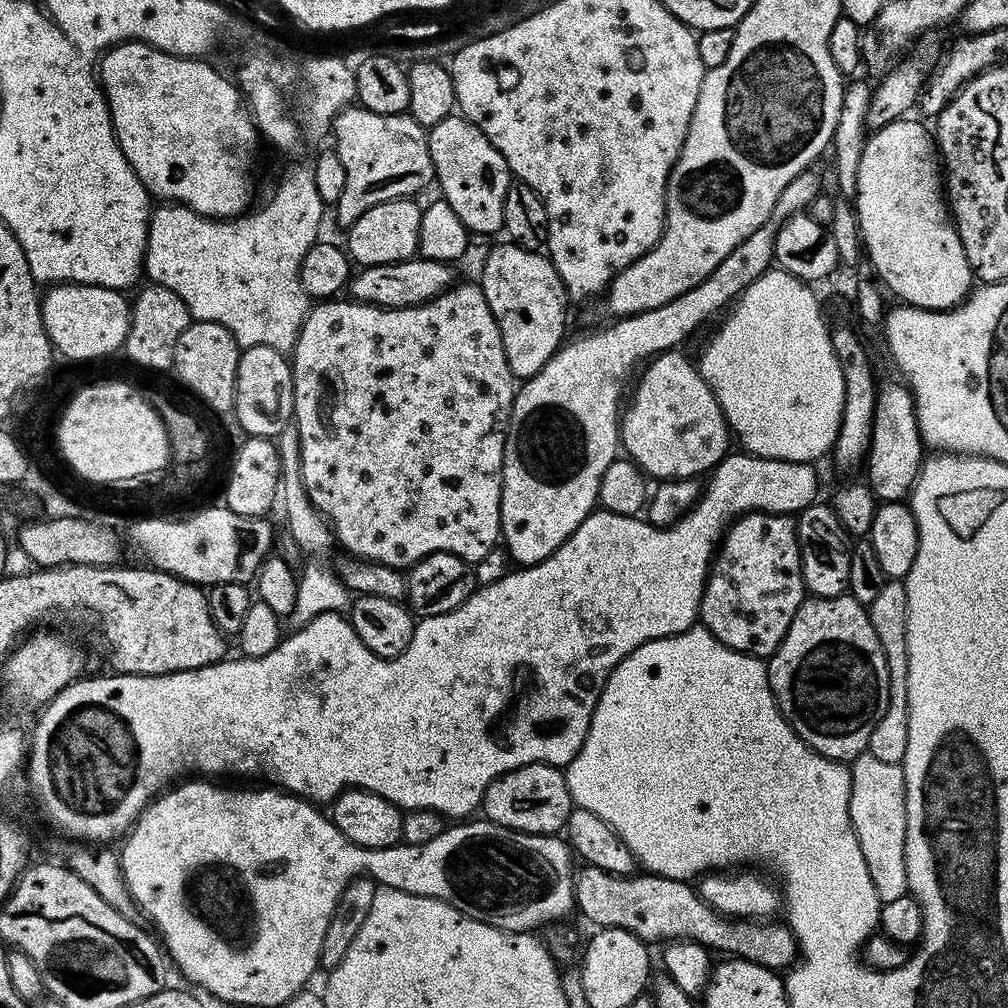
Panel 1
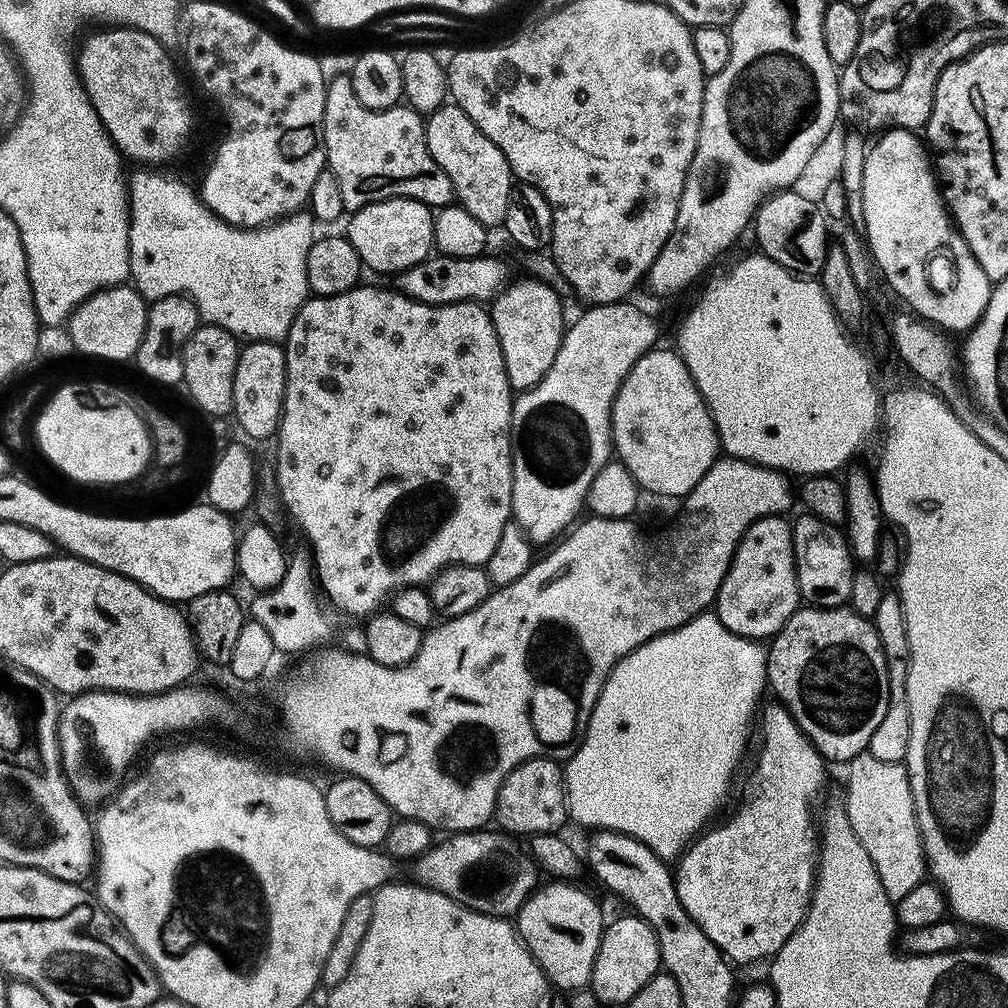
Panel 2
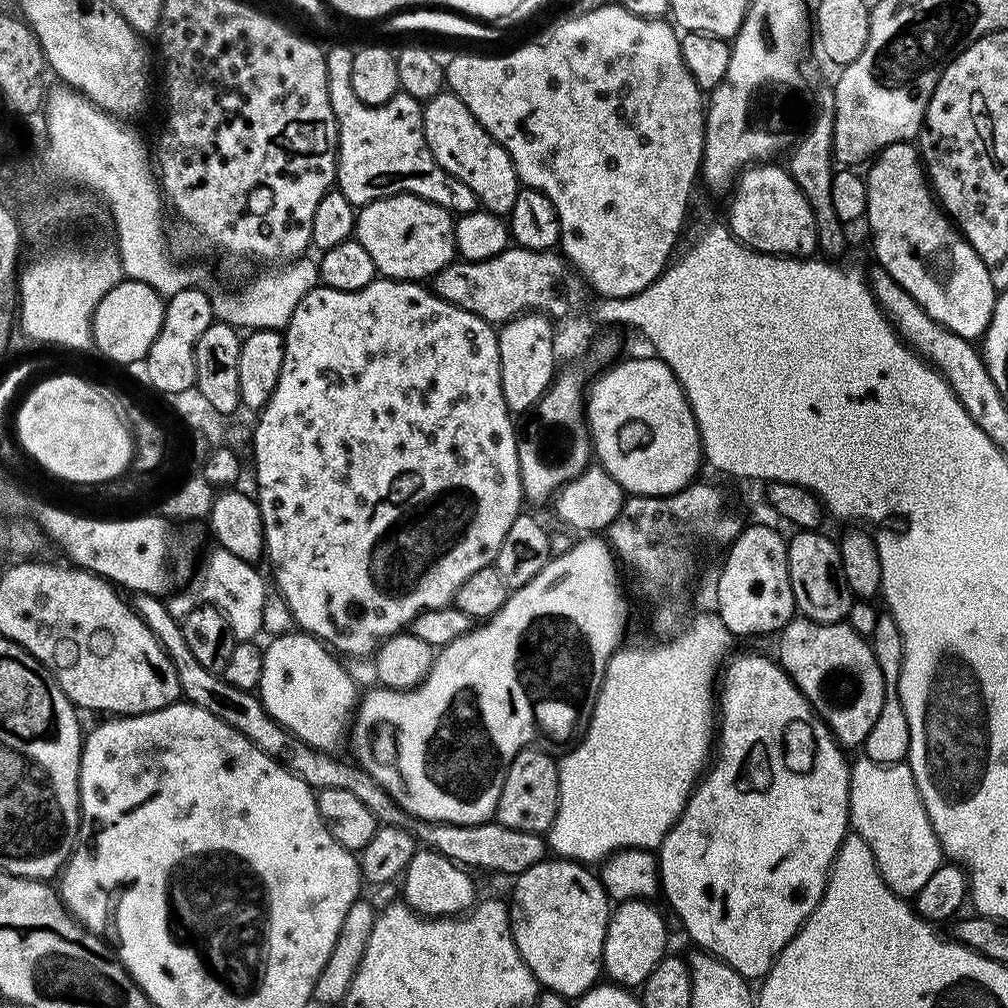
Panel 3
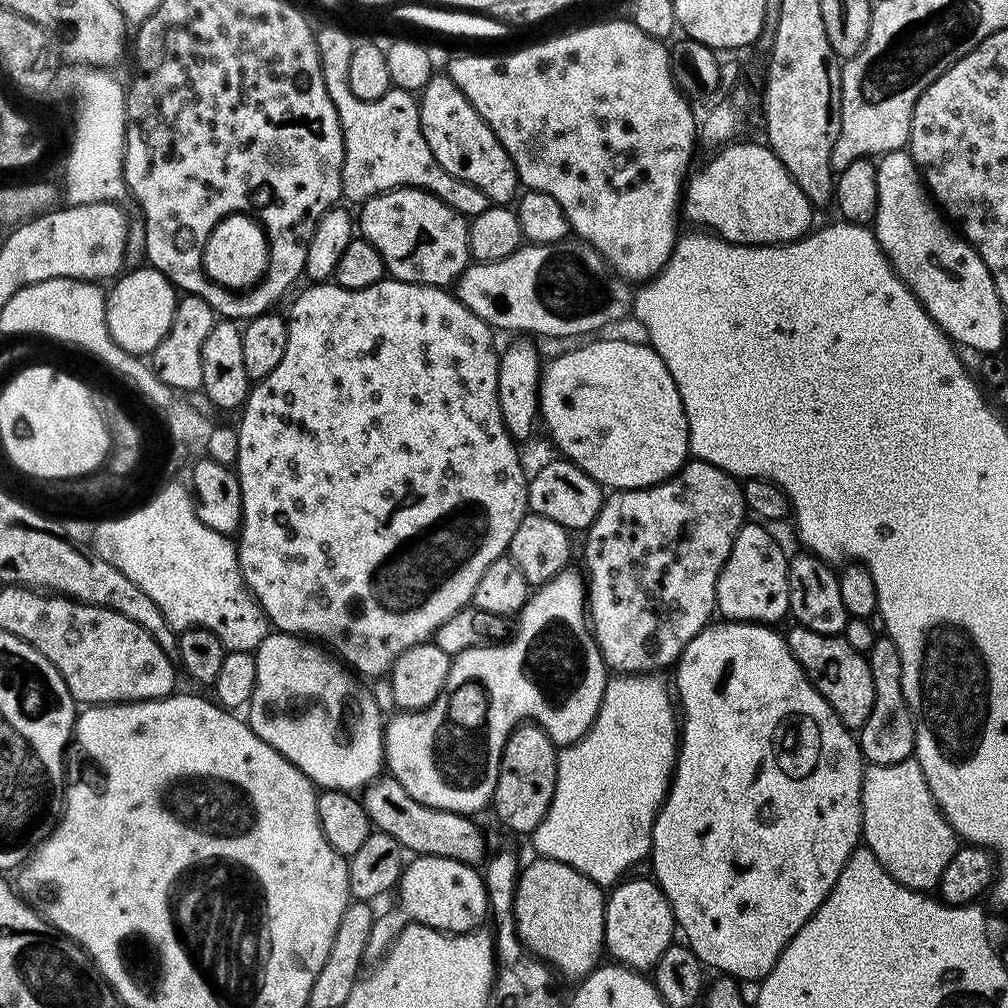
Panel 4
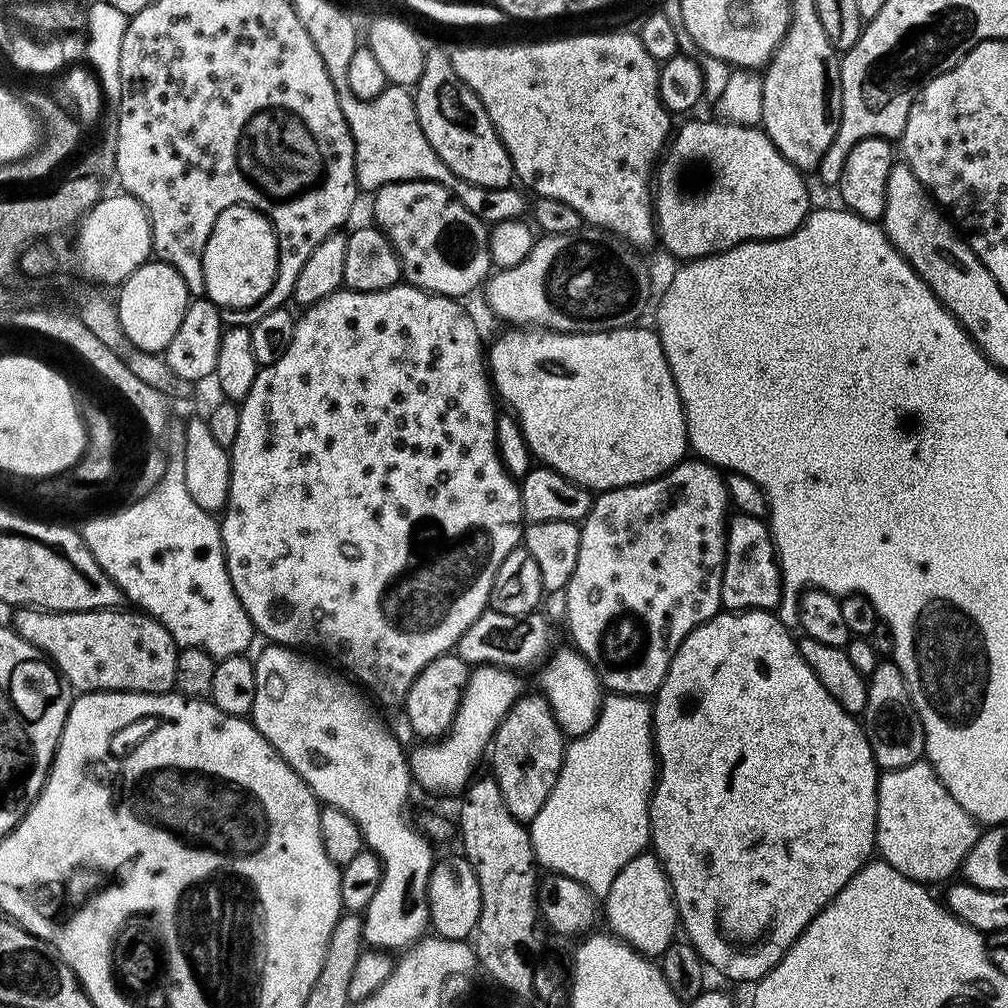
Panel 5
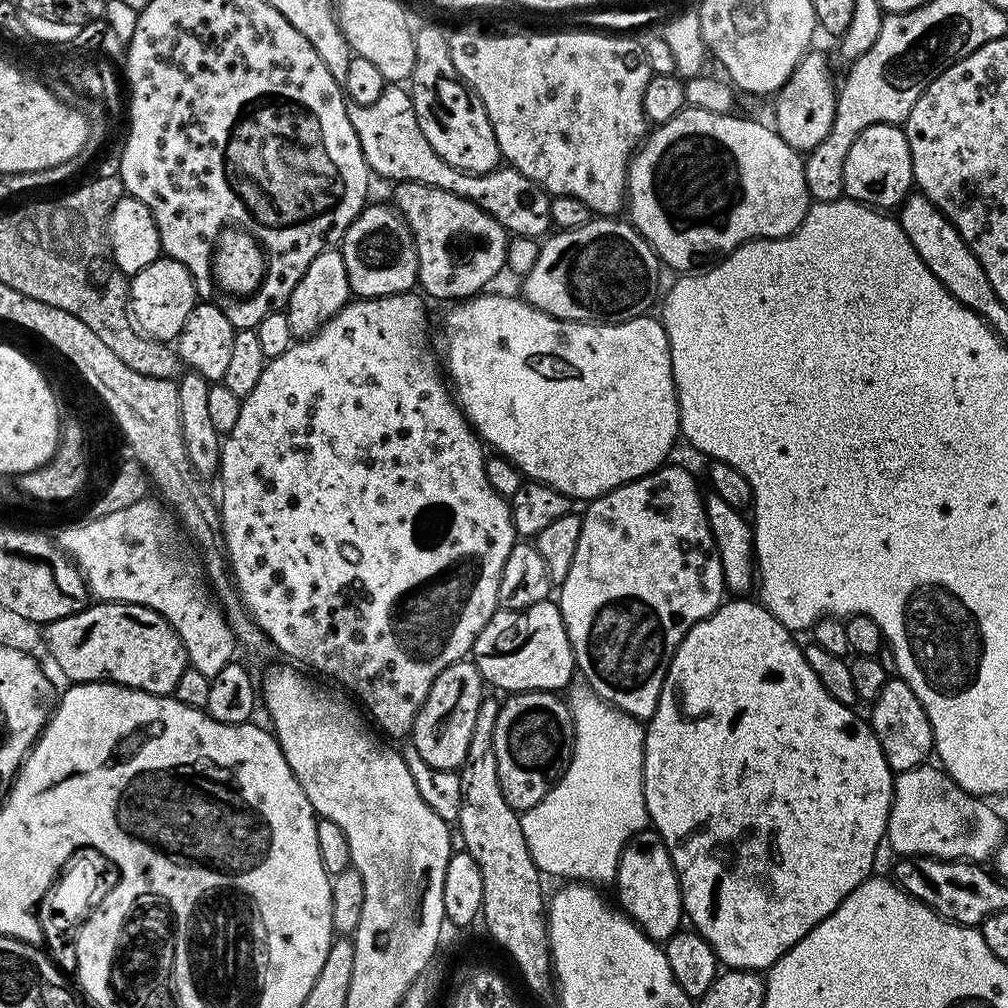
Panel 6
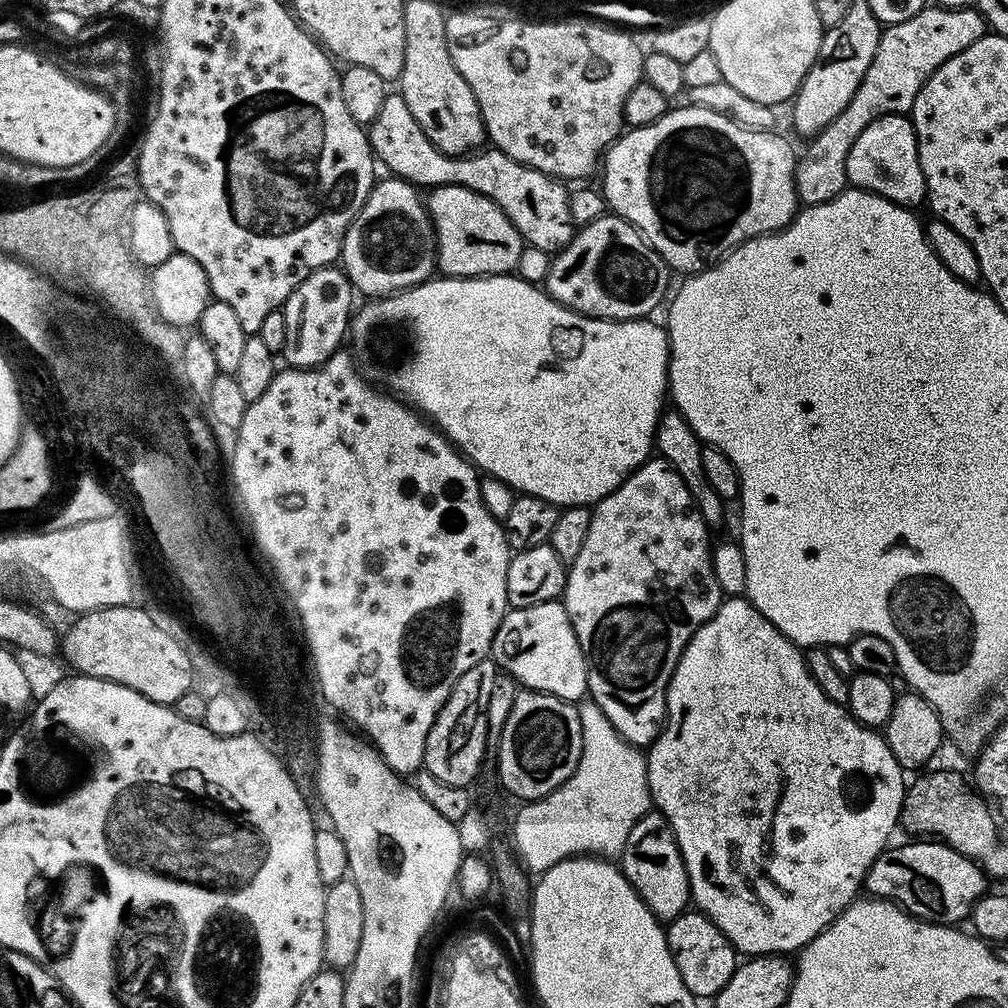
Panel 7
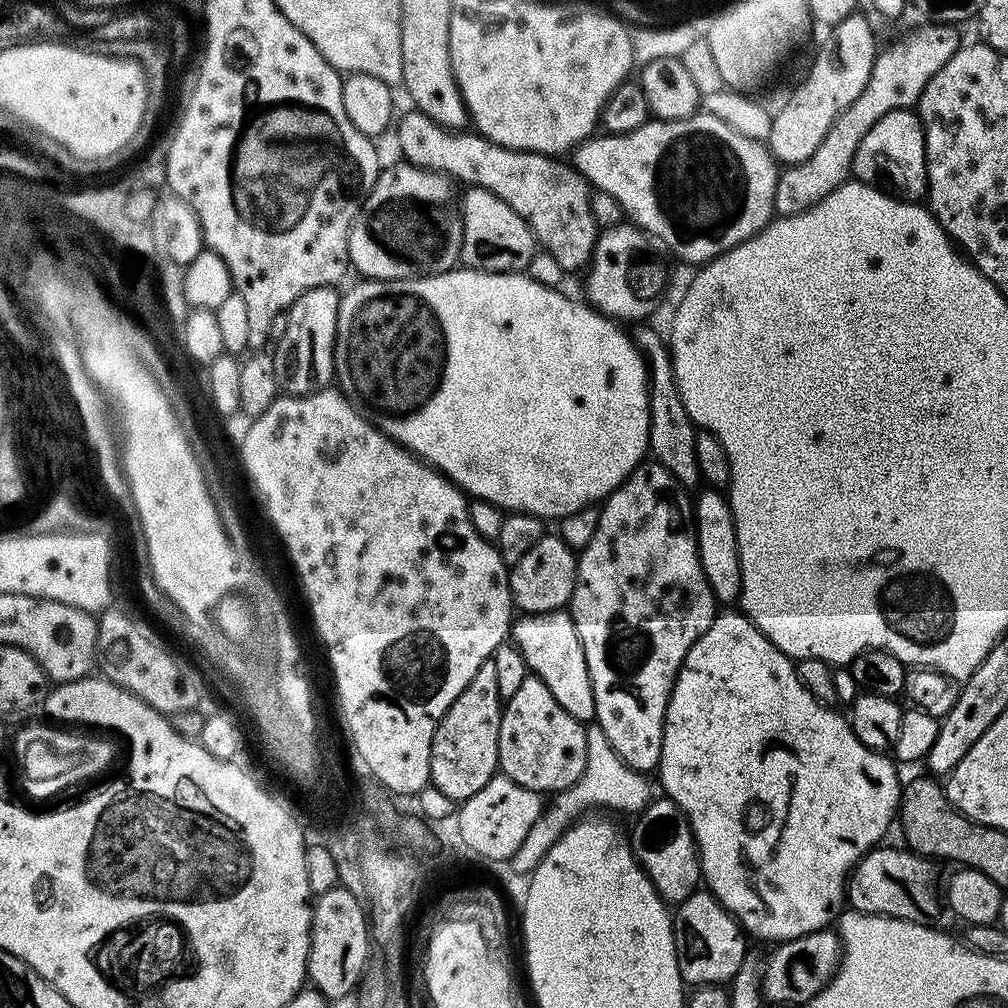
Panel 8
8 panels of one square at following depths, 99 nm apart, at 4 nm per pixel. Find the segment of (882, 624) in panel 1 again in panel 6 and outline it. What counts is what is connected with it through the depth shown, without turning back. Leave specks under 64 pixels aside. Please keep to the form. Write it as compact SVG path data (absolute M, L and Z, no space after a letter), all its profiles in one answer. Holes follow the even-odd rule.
M888 678L876 699L871 701L870 708L870 723L878 738L878 746L882 746L882 754L886 754L886 762L891 766L893 773L899 774L911 768L919 768L933 755L930 718L926 718L926 710L918 694L910 690L905 680Z

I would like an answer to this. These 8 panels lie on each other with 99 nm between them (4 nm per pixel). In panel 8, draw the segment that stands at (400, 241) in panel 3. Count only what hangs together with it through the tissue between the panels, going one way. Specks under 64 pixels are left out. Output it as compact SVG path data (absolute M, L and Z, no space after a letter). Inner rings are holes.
M468 186L463 191L458 200L462 222L459 263L480 272L523 273L538 251L536 236L530 226L526 226L524 219L514 214L502 198L490 194L490 190Z

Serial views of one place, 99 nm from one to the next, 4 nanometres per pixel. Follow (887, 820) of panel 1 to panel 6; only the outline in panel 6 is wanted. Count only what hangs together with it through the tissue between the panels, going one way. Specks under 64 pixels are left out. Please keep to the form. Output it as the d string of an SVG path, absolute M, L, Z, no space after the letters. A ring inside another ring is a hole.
M925 762L919 768L911 768L899 773L892 781L892 805L888 815L887 847L892 847L897 857L932 856L936 860L970 860L988 862L995 857L1000 843L1006 838L1004 820L991 808L987 799L969 796L962 791L943 767L931 768Z

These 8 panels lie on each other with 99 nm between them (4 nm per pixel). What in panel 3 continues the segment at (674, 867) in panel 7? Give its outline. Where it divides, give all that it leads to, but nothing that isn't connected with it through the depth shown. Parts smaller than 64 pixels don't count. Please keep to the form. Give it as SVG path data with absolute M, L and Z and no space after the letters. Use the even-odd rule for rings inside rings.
M622 900L608 920L604 944L603 975L611 983L629 990L639 989L666 954L668 924L648 900Z

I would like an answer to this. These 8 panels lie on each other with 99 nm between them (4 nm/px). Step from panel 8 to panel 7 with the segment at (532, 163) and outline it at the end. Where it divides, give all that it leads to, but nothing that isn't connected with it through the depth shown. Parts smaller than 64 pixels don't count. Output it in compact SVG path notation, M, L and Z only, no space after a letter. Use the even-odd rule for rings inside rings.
M389 94L382 102L382 110L378 110L378 118L374 118L367 129L368 140L372 143L372 150L375 159L381 165L389 168L393 177L409 180L411 184L419 186L424 190L441 188L449 184L450 186L462 186L490 198L514 222L518 234L523 238L525 245L538 250L546 250L550 254L561 252L569 244L574 235L574 225L570 218L570 202L568 201L569 189L555 176L542 174L542 170L534 170L522 162L514 162L505 152L499 148L489 147L489 152L481 151L479 154L469 154L467 156L448 156L418 126L414 114L410 114L410 106L398 94Z

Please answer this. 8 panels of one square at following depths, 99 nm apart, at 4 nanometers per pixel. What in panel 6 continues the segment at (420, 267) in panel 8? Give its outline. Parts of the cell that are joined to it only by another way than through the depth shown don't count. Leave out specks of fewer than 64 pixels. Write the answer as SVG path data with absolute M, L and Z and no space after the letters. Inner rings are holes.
M369 203L360 212L360 216L346 230L342 241L342 251L346 262L346 278L352 287L352 296L373 300L379 296L393 296L403 292L413 291L418 281L418 250L414 246L412 231L409 230L404 217L395 207L384 204Z

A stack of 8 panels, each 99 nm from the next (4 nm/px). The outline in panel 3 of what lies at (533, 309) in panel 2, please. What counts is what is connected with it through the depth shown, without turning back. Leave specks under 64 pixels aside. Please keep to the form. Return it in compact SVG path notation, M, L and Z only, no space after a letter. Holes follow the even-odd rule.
M543 314L515 316L498 332L498 354L502 374L502 394L513 414L528 414L548 392L558 372L558 361L551 342L554 324Z

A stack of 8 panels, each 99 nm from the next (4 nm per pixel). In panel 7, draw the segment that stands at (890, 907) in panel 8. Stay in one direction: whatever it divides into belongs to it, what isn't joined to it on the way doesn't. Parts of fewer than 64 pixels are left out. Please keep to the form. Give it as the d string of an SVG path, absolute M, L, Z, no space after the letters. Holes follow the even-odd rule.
M916 838L912 840L913 844L900 844L895 848L895 846L889 846L880 853L880 857L872 863L870 870L864 876L864 883L862 885L863 891L867 893L869 897L878 900L887 900L890 904L897 904L899 908L903 908L905 912L910 916L917 916L920 920L926 920L929 924L942 924L945 926L956 926L961 922L959 920L967 921L972 914L972 908L978 903L979 900L989 891L990 880L987 875L985 875L983 869L970 857L964 857L954 850L950 845L941 842L936 838Z

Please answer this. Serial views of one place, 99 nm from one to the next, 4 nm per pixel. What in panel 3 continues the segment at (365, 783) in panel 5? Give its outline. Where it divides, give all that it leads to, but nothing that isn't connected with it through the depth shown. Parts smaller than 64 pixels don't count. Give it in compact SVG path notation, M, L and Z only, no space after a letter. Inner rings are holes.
M291 630L285 636L276 636L263 649L262 678L258 695L262 706L287 732L306 742L311 748L322 752L335 753L340 743L345 743L358 703L358 691L352 676L335 660L337 657L316 637L306 632Z

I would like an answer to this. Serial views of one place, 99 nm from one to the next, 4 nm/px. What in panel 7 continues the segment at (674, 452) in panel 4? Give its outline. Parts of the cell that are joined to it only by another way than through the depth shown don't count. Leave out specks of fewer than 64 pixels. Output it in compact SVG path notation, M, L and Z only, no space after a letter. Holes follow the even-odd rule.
M515 274L436 279L429 278L423 284L393 292L391 296L369 299L365 308L355 309L346 336L350 344L352 340L350 352L365 380L375 382L427 417L483 475L497 476L516 493L542 498L561 509L594 506L650 459L656 443L656 427L665 411L664 400L666 404L669 391L668 334L661 325L659 328L655 324L655 319L593 320L581 312L573 312L552 299L543 287L527 284Z

